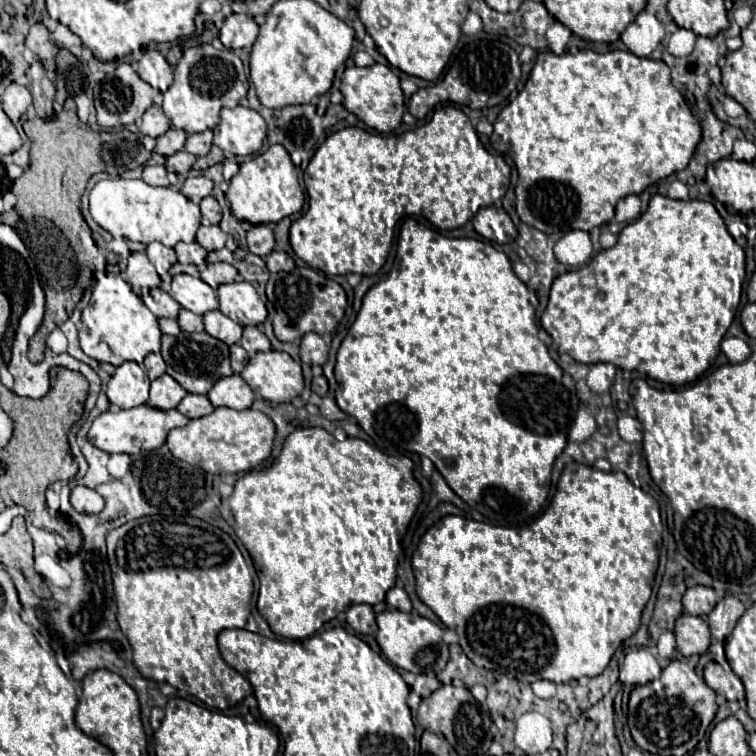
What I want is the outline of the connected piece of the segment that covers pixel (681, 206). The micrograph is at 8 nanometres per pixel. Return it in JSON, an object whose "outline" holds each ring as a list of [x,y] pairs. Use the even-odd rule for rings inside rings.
{"outline":[[[653,195],[649,201],[649,209],[645,213],[641,213],[633,223],[629,223],[617,237],[615,247],[601,251],[599,255],[595,255],[591,259],[591,263],[587,263],[585,267],[577,269],[577,271],[567,271],[563,275],[559,275],[553,285],[551,285],[551,295],[549,295],[549,303],[545,313],[541,315],[541,327],[551,335],[551,339],[555,341],[559,353],[567,353],[571,355],[577,363],[585,363],[585,365],[593,365],[593,363],[613,363],[615,367],[621,369],[629,369],[629,371],[639,371],[651,379],[657,379],[661,383],[669,384],[675,387],[683,387],[689,385],[699,379],[699,375],[703,375],[711,363],[715,361],[717,353],[719,353],[719,345],[721,339],[725,337],[735,311],[739,307],[741,294],[743,291],[743,279],[745,279],[745,253],[743,249],[733,241],[733,237],[729,235],[721,215],[717,213],[717,209],[713,207],[713,203],[707,201],[673,201],[669,197],[663,195]]]}

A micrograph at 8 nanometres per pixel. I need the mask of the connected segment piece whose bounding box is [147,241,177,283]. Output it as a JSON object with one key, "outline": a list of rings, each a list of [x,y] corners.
{"outline":[[[155,241],[155,243],[149,243],[149,245],[147,245],[147,257],[149,257],[149,261],[155,265],[159,277],[161,277],[165,283],[169,283],[169,281],[171,281],[169,269],[171,269],[171,265],[177,261],[177,259],[175,259],[175,251]]]}

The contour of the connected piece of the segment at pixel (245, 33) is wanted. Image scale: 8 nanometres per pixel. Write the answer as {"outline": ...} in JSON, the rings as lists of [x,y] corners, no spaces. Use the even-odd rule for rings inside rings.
{"outline":[[[229,15],[221,27],[221,43],[229,49],[251,49],[257,39],[257,23],[249,15]]]}

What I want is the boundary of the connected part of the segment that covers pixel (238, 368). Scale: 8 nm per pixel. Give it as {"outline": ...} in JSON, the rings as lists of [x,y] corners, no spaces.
{"outline":[[[231,345],[231,367],[233,367],[233,371],[241,373],[243,367],[247,365],[247,361],[249,361],[247,351],[241,345]]]}

